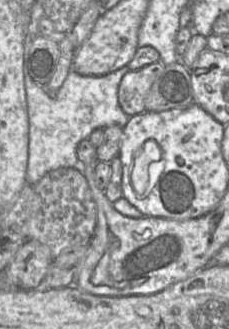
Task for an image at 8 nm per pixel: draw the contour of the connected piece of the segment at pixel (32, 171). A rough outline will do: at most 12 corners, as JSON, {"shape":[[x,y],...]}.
{"shape":[[128,66],[71,70],[51,98],[29,75],[27,182],[80,168],[77,146],[97,128],[124,128],[118,101]]}

